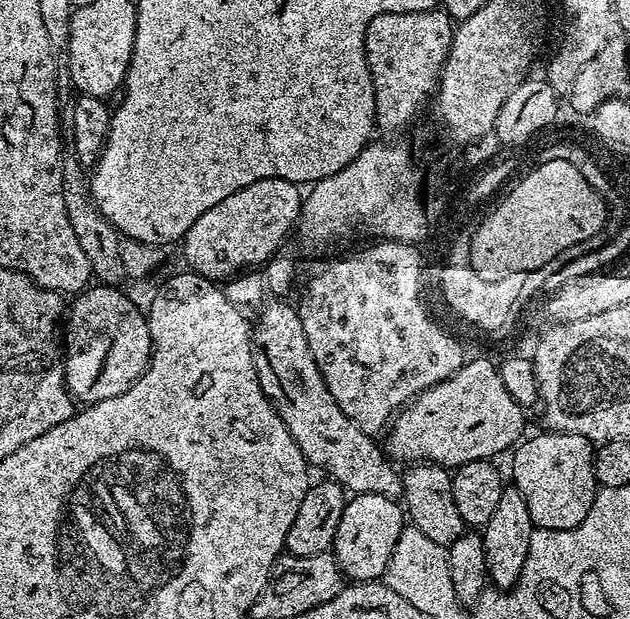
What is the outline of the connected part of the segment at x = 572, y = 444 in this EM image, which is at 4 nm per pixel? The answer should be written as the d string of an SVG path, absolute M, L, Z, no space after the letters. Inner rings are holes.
M540 432L534 437L526 436L512 450L512 488L523 495L523 503L527 503L527 511L536 528L579 527L579 523L587 519L587 511L591 511L591 503L599 488L593 470L594 442L583 439L583 435Z

